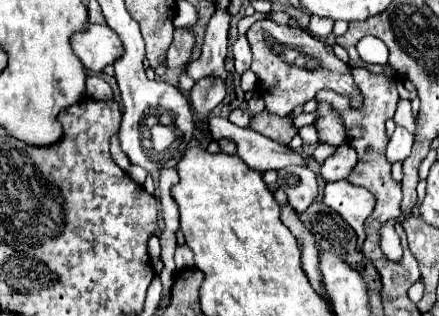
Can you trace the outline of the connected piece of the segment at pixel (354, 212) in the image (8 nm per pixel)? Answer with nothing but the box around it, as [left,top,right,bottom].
[324,179,374,251]

